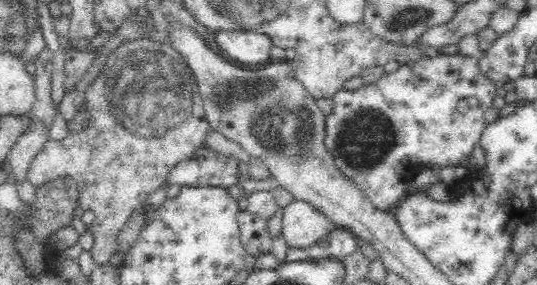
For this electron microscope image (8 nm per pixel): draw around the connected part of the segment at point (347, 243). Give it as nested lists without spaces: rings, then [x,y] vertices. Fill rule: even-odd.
[[[342,226],[333,229],[310,247],[287,247],[286,262],[306,261],[306,259],[336,259],[343,261],[359,250],[358,237]]]

